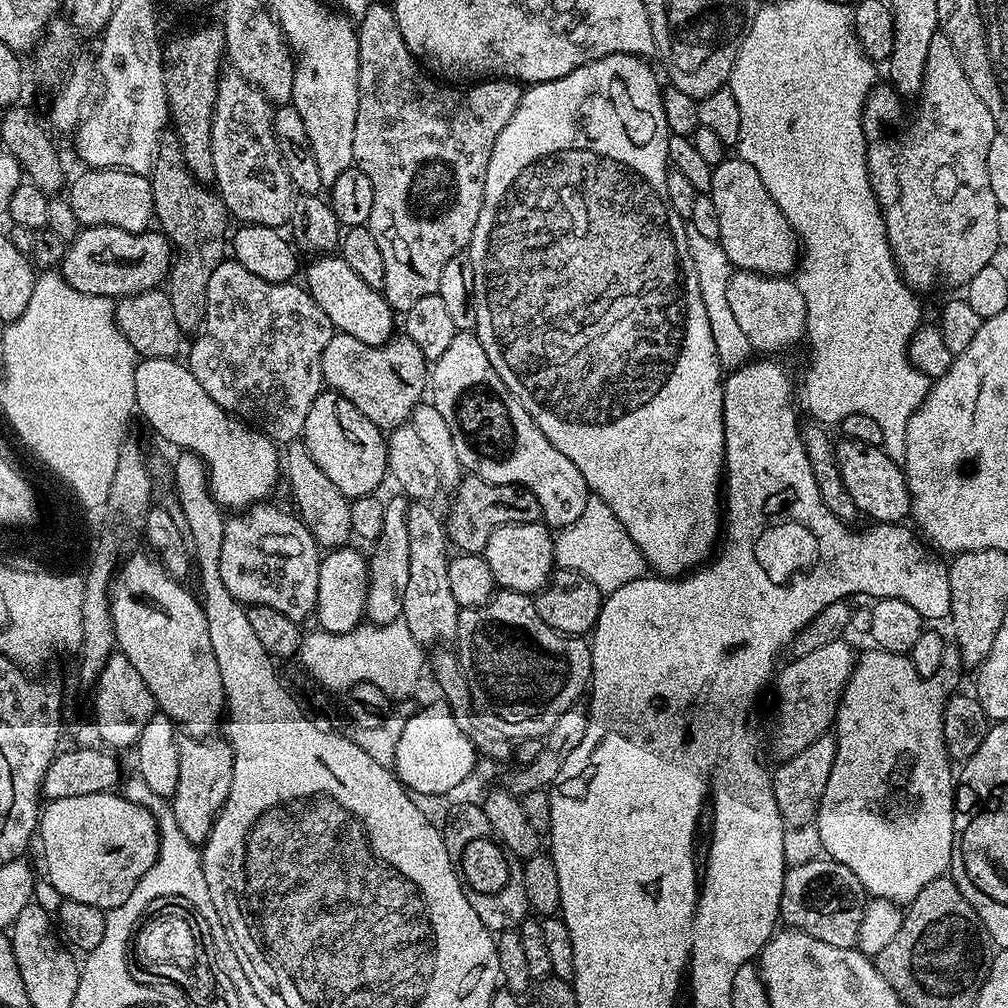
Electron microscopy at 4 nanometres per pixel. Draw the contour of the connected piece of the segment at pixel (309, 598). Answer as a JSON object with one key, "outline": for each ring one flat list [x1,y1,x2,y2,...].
{"outline":[[272,503,252,504,225,519,220,555,222,582,245,606,274,606,286,618,304,622,316,610,322,552,299,515,283,512]]}

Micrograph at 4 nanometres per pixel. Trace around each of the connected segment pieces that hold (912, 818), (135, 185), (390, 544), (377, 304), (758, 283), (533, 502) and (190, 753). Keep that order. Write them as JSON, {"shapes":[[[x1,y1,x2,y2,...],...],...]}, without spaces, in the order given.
{"shapes":[[[871,651,859,653,836,711,834,766,830,766,830,779,822,793,814,827,823,855,846,866,862,882,869,897,904,906,922,886,934,882,934,878,945,875,952,867,954,764,944,745,945,701,936,700,935,694,928,692,924,685,927,683,912,668,907,655]],[[88,168,76,181,71,181,66,198,82,226,114,226,127,232,146,232,154,220,152,181,142,172,127,172,125,168]],[[396,494,384,505,382,516,382,534,374,541,368,563,368,600,366,616,374,625,394,622,403,617,406,586,410,582,410,530,406,530,406,514,409,501,403,495]],[[320,254,308,268,307,287,310,289,313,298,322,306,326,318,330,318,333,329,336,332,345,332,358,342,366,342,372,346,386,343,394,335,392,329,392,316,394,310,384,299,383,291,366,286,350,266,340,259,336,254]],[[736,270,727,283,726,298,729,299,730,310,753,351,760,354,780,354,776,352,803,341,806,333,806,300,793,279]],[[468,474,456,485,454,494,448,516,446,512,446,527,451,547,460,552,483,553,494,530,507,524,535,524,541,519,538,498,520,484,495,484]],[[185,735,176,745,176,789,170,797,170,803,174,810,174,822,178,822,182,834,186,834,186,838,190,838,190,842,197,846,203,845,204,841,208,839,216,816,222,810,222,806,230,794,230,782,234,778,231,743,227,739,216,739]]]}

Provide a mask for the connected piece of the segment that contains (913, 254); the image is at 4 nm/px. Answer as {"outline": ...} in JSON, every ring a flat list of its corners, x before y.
{"outline":[[942,34,930,38,918,103,916,117,907,124,895,88,873,88,864,102,864,139,868,141,868,177,884,216,892,256,908,287,924,294,939,280,967,286,978,270,997,259,996,251,1001,251,1002,245,998,238,1000,203,994,198,990,177,986,175,986,153,998,134,996,123,986,102,974,94,974,86,970,86,950,38]]}

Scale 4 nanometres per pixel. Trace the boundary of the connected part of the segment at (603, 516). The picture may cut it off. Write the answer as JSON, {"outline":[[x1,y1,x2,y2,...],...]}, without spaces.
{"outline":[[595,498,586,502,586,510,582,510,582,518,578,518,578,522,555,533,554,554,559,567,569,568,590,578,590,582,594,582,602,594,618,590,631,580,639,580,646,572,644,555,638,546,634,546,614,510,606,506,606,502]]}

